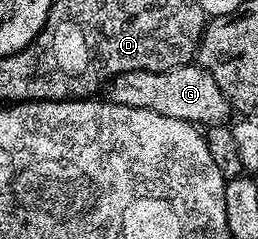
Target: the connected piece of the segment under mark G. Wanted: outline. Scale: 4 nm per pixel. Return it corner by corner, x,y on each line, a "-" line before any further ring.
198,64
170,68
166,72
126,72
108,83
106,98
109,102
126,104
130,108
146,108
158,112
158,116
170,116
200,128
227,123
230,115
228,98
222,88
218,88
214,76

